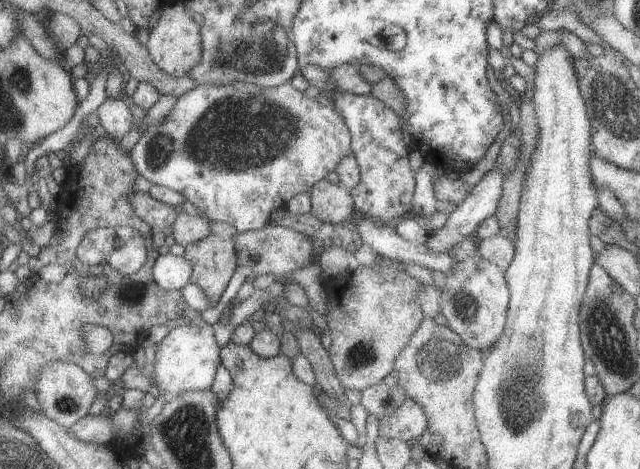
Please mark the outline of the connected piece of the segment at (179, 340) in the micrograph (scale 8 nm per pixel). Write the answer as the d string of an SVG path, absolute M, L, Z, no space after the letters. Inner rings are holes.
M206 322L200 324L185 323L184 326L176 327L169 331L161 344L156 347L156 370L154 370L154 385L159 391L175 392L177 396L190 391L210 390L214 384L215 374L222 365L222 347L214 336L214 326Z

